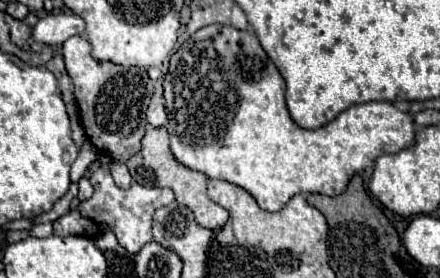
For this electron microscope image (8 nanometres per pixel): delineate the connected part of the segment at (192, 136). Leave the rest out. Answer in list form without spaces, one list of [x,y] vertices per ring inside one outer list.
[[[212,24],[212,26],[204,26],[198,32],[194,32],[178,50],[176,54],[170,58],[170,66],[168,66],[168,74],[162,82],[164,86],[164,100],[166,100],[166,110],[168,110],[168,134],[170,134],[170,150],[176,162],[180,162],[182,166],[190,168],[190,170],[198,170],[202,174],[206,174],[208,178],[220,178],[220,180],[228,180],[232,184],[238,184],[240,188],[244,188],[248,194],[254,196],[254,200],[258,202],[258,206],[266,212],[276,212],[282,210],[286,206],[286,202],[294,196],[294,194],[308,194],[308,192],[318,192],[318,194],[326,194],[326,196],[338,196],[346,190],[348,180],[356,174],[362,172],[364,168],[372,168],[376,158],[382,154],[390,154],[390,152],[400,152],[406,146],[414,144],[414,120],[410,114],[396,110],[390,102],[366,102],[366,104],[354,104],[348,110],[344,110],[342,114],[338,114],[332,122],[328,122],[322,128],[316,130],[304,130],[298,124],[294,124],[294,120],[288,114],[286,108],[286,100],[284,100],[284,92],[286,92],[286,84],[284,78],[280,76],[280,72],[276,70],[276,66],[272,64],[272,60],[266,56],[266,52],[262,50],[258,38],[252,32],[242,32],[236,30],[232,26],[220,26],[220,24]]]

